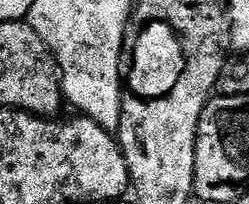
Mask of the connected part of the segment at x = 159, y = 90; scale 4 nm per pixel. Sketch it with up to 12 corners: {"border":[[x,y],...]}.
{"border":[[132,17],[120,105],[160,105],[188,73],[164,17]]}

